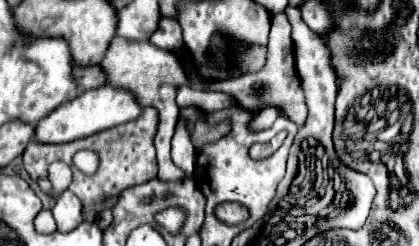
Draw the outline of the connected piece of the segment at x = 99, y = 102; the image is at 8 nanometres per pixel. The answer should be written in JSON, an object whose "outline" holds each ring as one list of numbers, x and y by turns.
{"outline":[[100,86,96,90,86,90,74,100,58,106,54,112,50,112,46,118,42,118,36,124,36,140,48,142,48,144,62,144,78,138,86,138,90,134,96,134,106,128,114,128,118,124,130,122,142,114,142,104,134,100,132,92,126,92,126,88,110,88]]}

